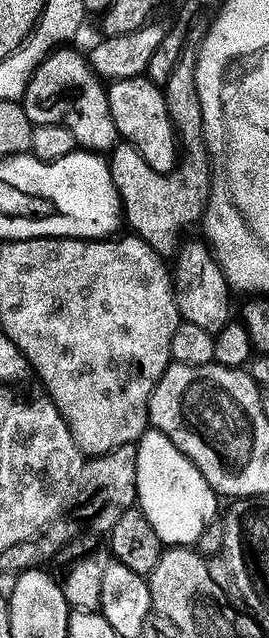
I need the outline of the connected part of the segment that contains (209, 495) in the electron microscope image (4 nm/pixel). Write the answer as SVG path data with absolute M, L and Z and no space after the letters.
M155 428L146 431L138 444L137 487L138 508L144 513L162 544L172 548L188 548L198 544L208 527L218 520L221 499L195 464L162 432Z

